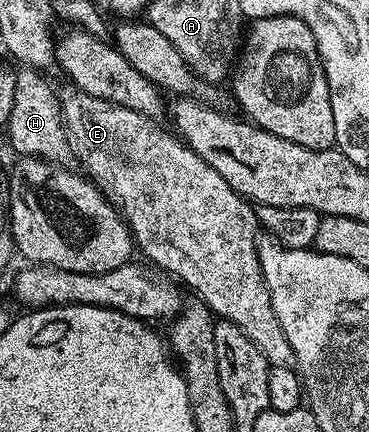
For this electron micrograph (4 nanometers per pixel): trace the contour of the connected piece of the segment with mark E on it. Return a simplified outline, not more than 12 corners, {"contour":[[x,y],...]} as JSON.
{"contour":[[73,90],[65,141],[148,263],[292,361],[254,205],[156,119]]}

